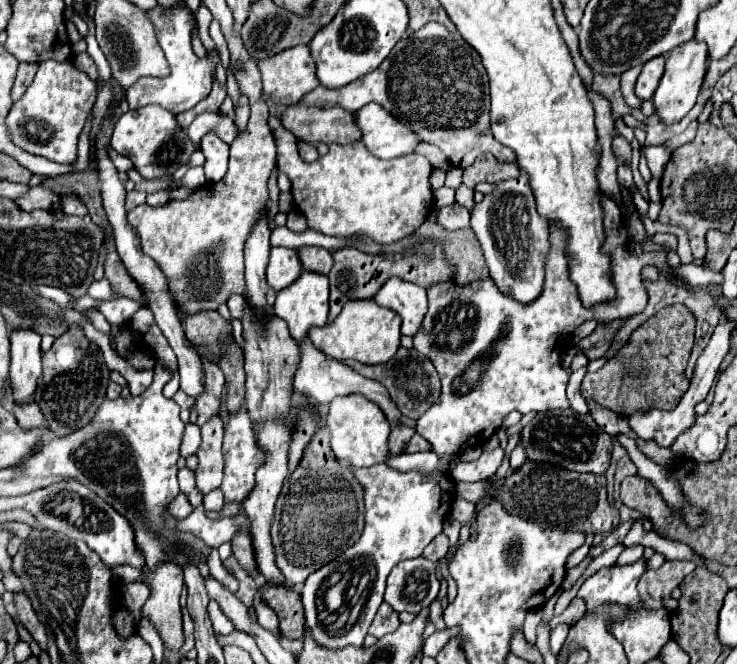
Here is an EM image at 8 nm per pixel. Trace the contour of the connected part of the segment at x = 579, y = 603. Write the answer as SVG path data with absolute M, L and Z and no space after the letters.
M576 596L576 598L570 602L570 606L568 606L560 616L554 616L554 620L550 622L550 628L554 628L554 626L560 624L560 622L572 626L574 622L578 622L578 620L584 616L584 612L586 612L586 600Z

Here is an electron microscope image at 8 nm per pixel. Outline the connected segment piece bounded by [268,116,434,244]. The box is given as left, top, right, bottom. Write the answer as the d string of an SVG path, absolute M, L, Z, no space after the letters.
M270 116L268 124L274 132L274 140L278 146L278 170L290 178L294 206L306 216L308 228L328 236L348 236L360 232L378 244L392 244L412 236L430 214L432 210L430 174L434 168L424 156L404 154L392 160L378 160L360 142L352 142L352 144L330 144L328 152L320 156L316 162L304 162L298 154L294 134L290 130L284 130L280 118Z

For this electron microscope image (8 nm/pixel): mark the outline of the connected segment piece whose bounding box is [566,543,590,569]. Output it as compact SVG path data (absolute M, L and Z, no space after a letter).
M584 543L580 548L575 550L568 558L566 563L566 568L574 568L577 566L584 558L588 556L590 546Z

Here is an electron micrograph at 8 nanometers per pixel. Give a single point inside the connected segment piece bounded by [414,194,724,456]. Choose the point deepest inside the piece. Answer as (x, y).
(508, 357)

